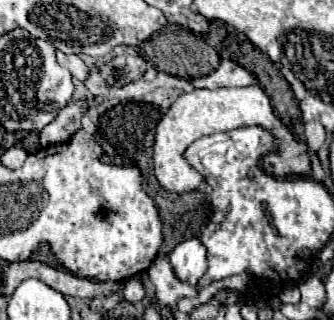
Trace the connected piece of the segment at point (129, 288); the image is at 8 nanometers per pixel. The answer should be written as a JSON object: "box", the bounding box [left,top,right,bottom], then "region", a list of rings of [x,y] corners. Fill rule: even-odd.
{"box":[124,278,144,302],"region":[[[130,278],[126,284],[124,284],[124,298],[128,302],[140,302],[144,298],[144,286],[138,278]]]}

